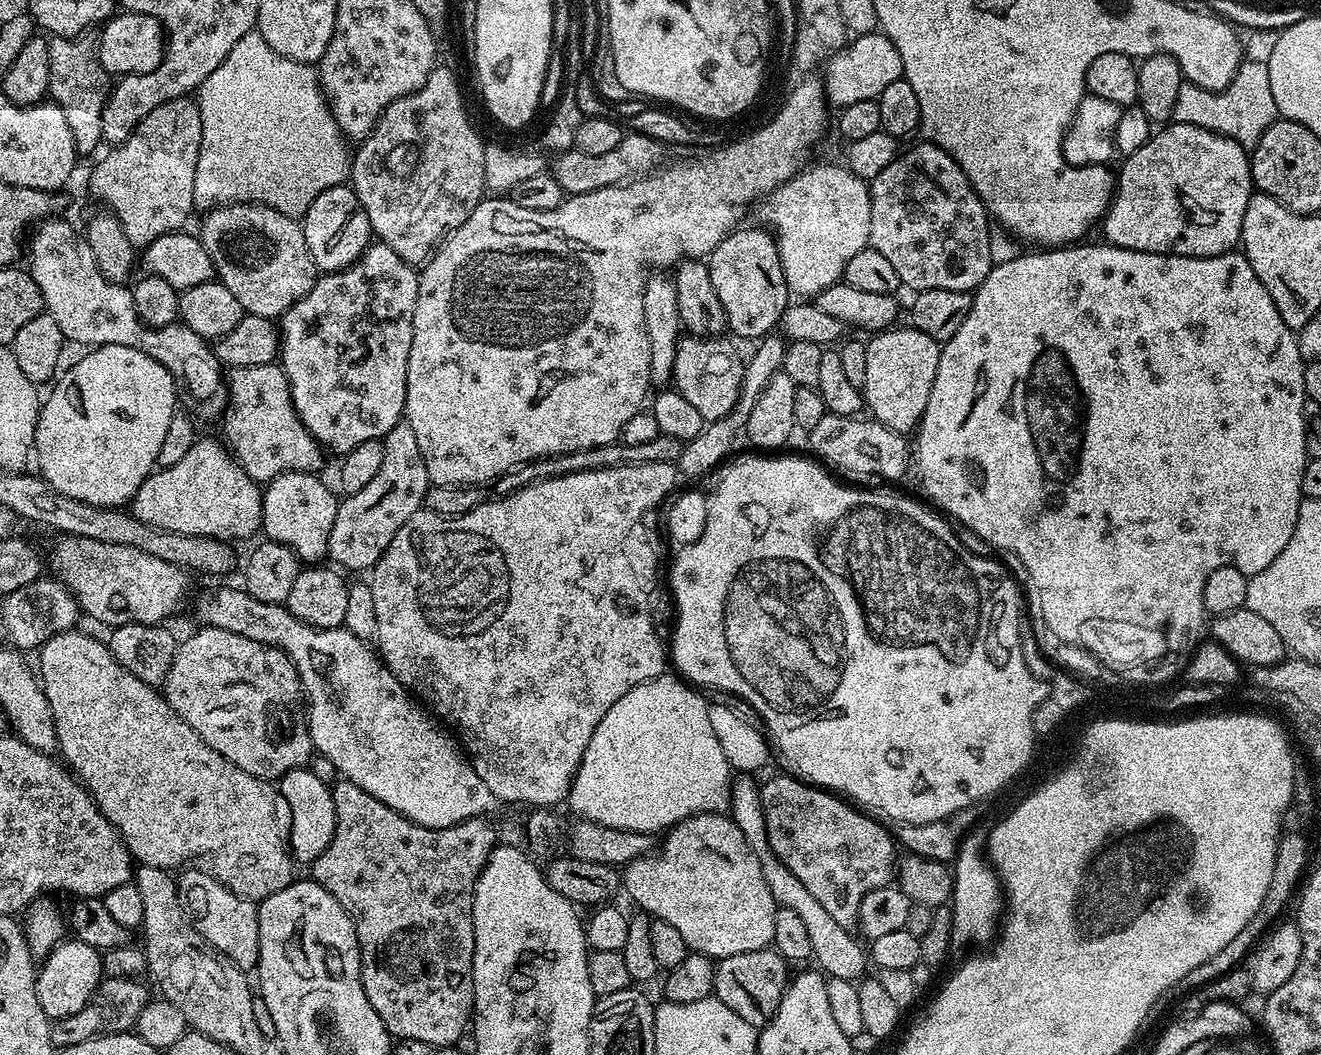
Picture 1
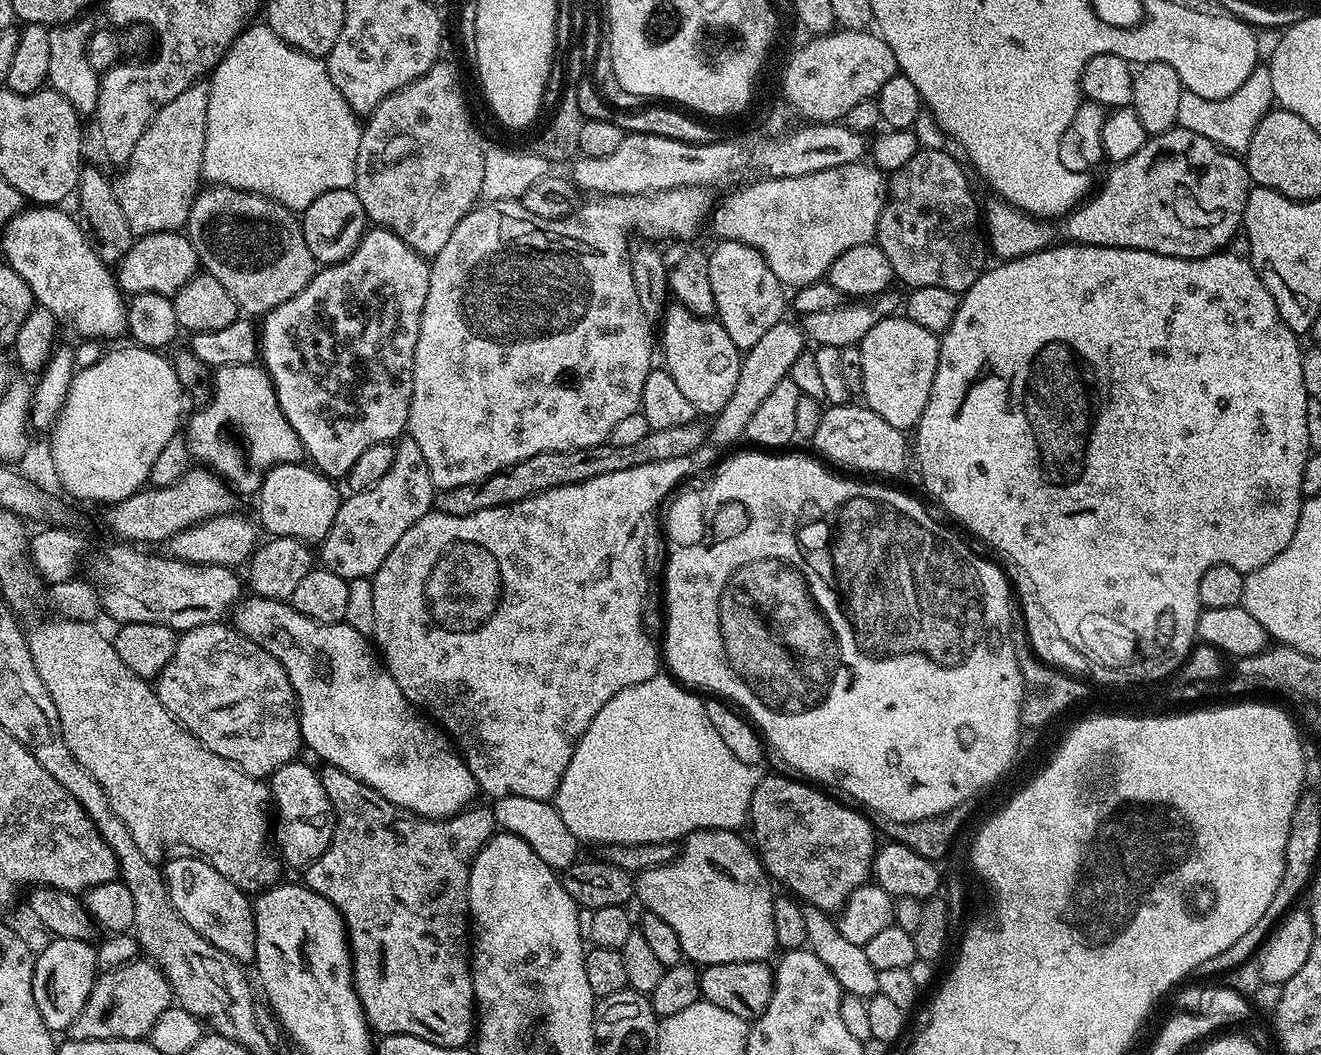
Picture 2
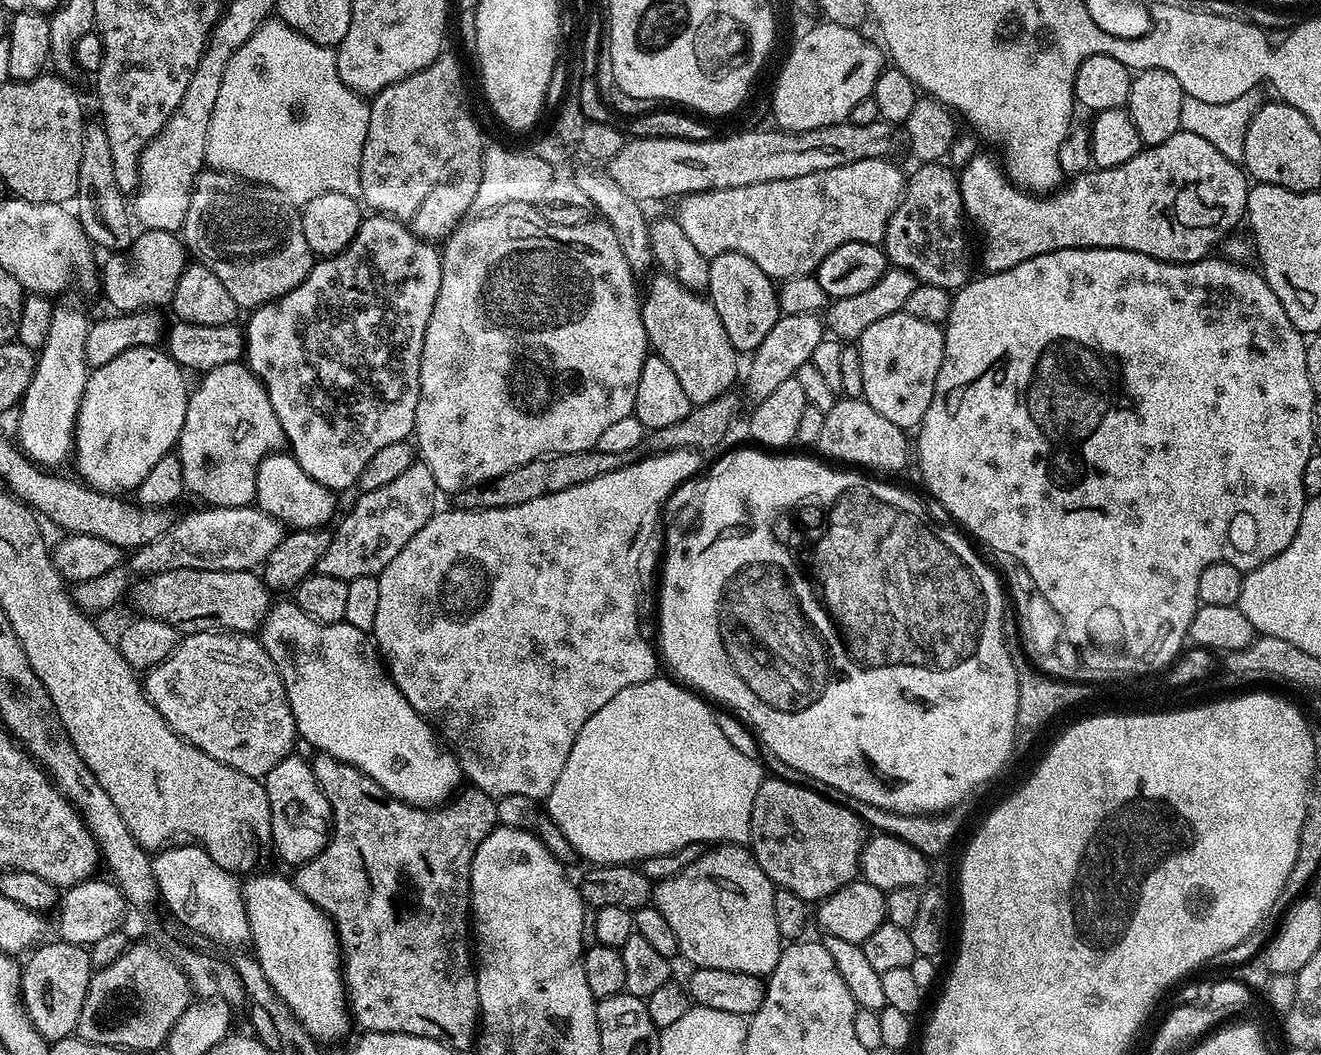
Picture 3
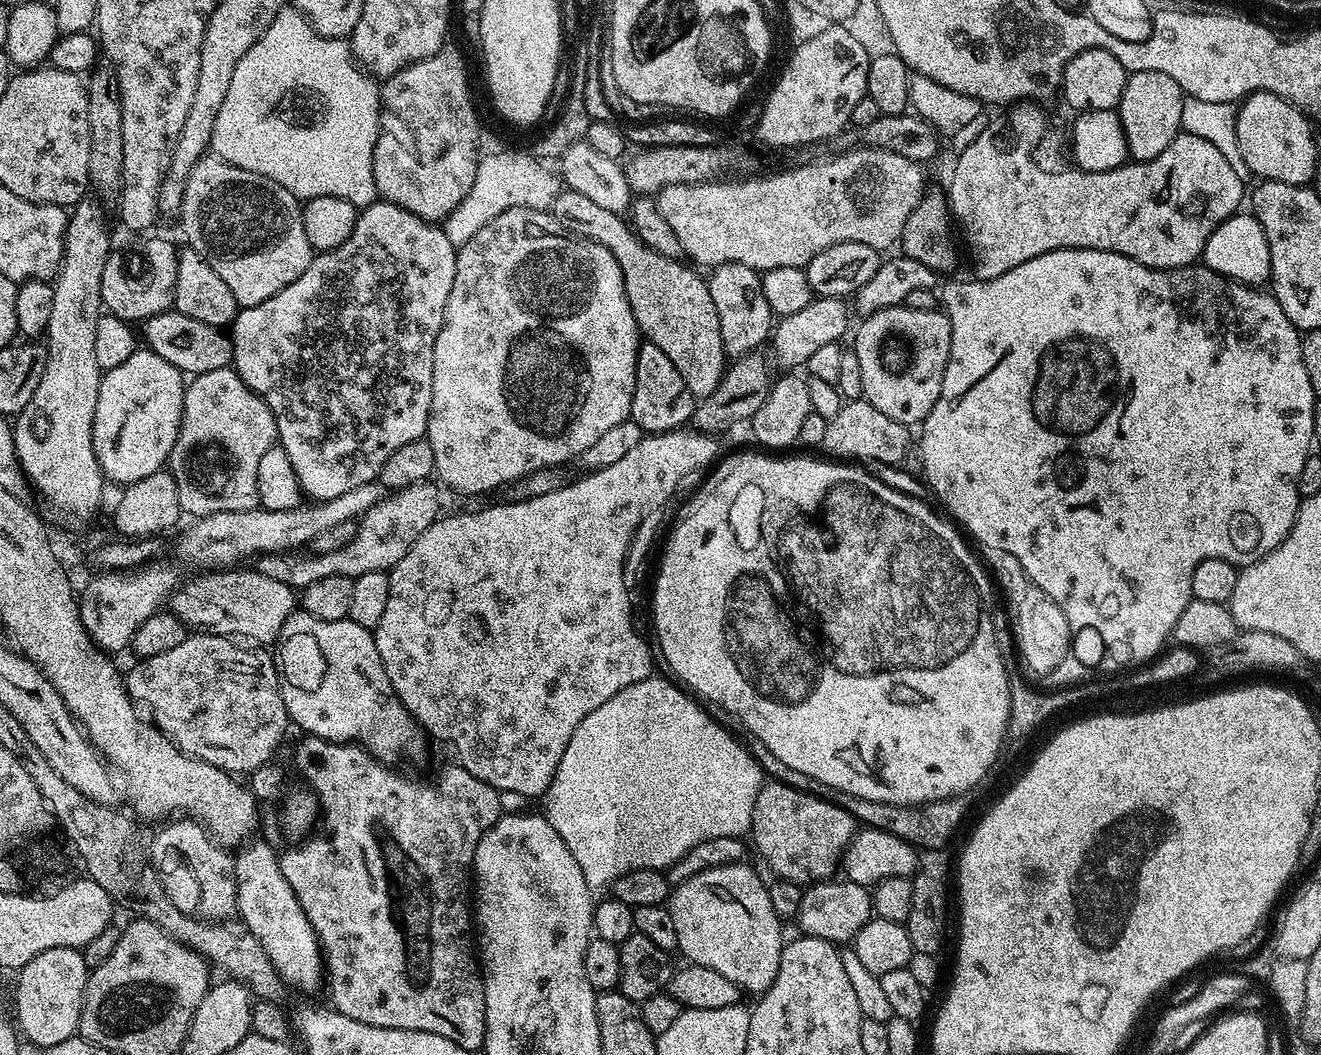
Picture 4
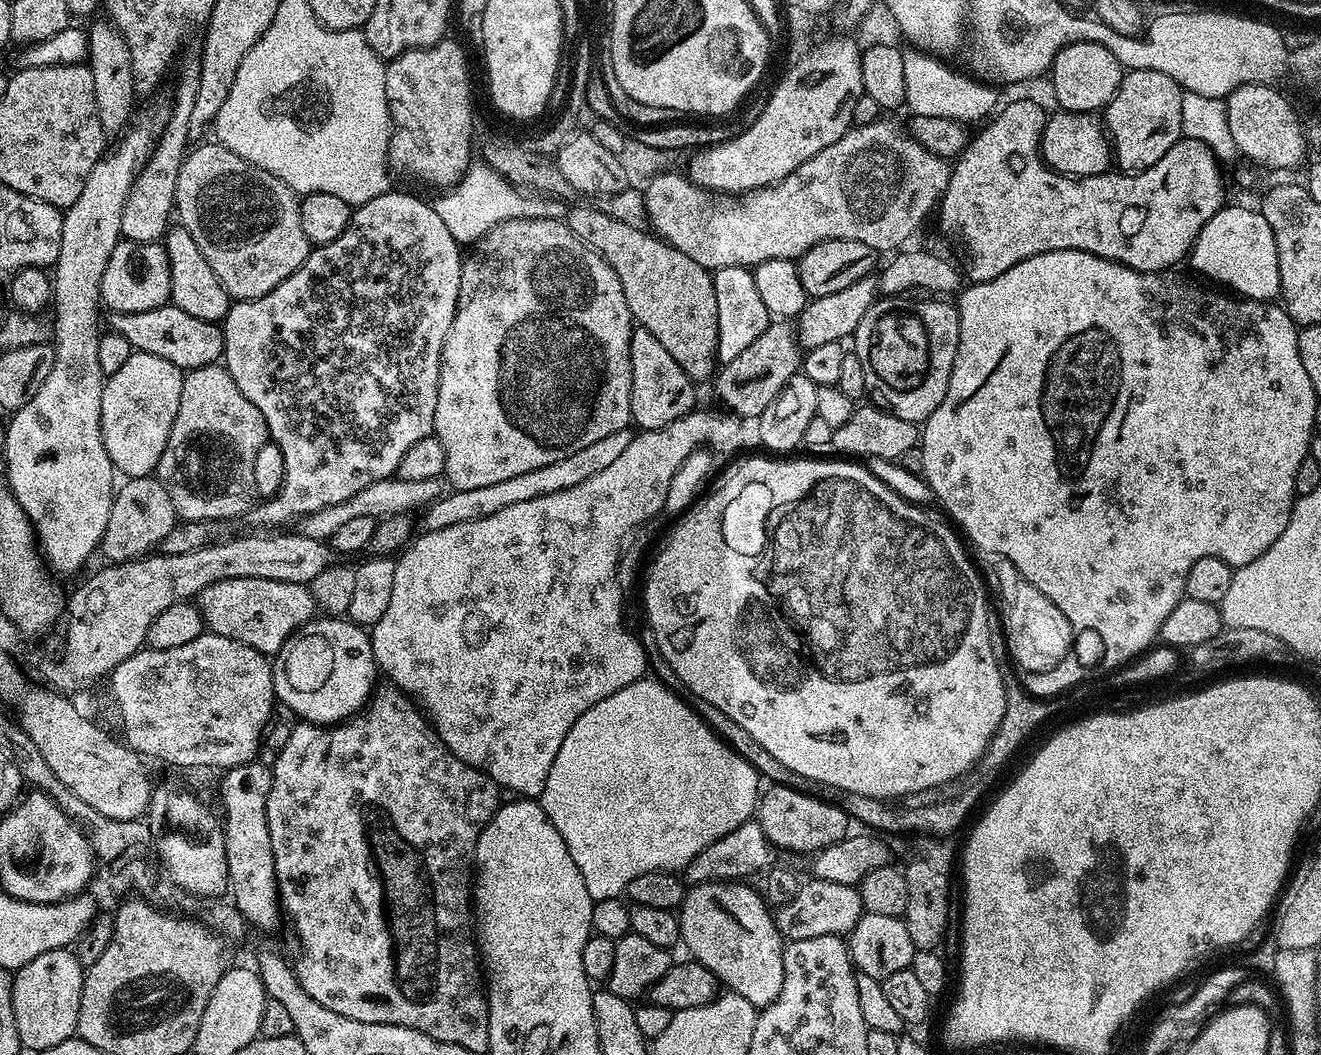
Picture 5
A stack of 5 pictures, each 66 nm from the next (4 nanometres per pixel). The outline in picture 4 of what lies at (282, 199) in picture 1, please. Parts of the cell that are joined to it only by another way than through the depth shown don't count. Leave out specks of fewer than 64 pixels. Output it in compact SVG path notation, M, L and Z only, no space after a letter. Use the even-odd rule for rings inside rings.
M285 6L283 10L270 22L270 26L242 54L242 62L234 66L234 78L230 78L230 90L226 90L226 98L218 110L218 118L214 122L214 134L210 145L211 151L220 156L226 162L238 166L242 170L250 170L254 174L262 174L262 178L270 178L270 182L278 182L290 194L294 194L301 201L333 196L334 198L346 198L357 210L363 210L377 199L374 186L374 172L372 170L372 154L376 145L376 138L380 133L380 90L377 81L369 73L359 67L347 39L331 40L319 34L308 25L301 12L295 7Z

